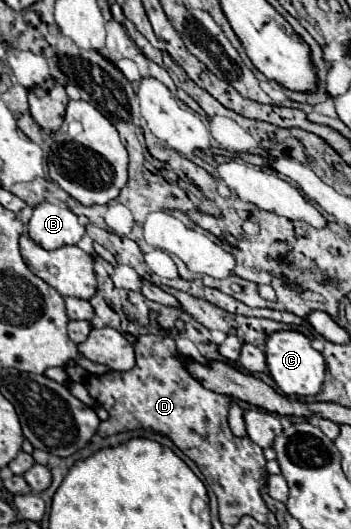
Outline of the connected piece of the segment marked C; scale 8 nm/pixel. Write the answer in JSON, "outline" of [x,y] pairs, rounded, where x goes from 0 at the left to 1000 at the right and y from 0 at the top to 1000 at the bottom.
{"outline":[[[783,626],[755,645],[755,667],[761,667],[761,698],[789,724],[789,732],[812,747],[846,747],[846,750],[880,750],[903,747],[915,739],[915,728],[926,720],[926,679],[909,664],[886,656],[886,645],[852,629],[852,626]]]}

